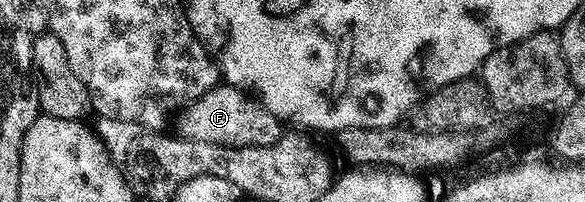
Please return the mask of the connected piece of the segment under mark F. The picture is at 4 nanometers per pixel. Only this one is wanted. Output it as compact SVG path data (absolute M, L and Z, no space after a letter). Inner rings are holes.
M218 82L214 88L207 90L207 94L203 94L184 109L181 118L179 132L182 137L221 143L227 147L271 146L283 135L283 122L278 116L271 114L271 110L263 107L260 100L250 93L224 82Z

